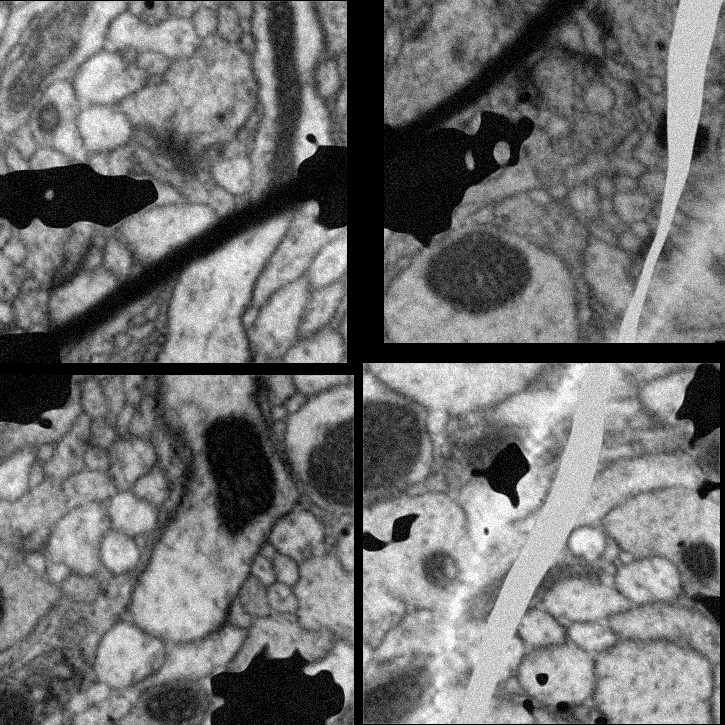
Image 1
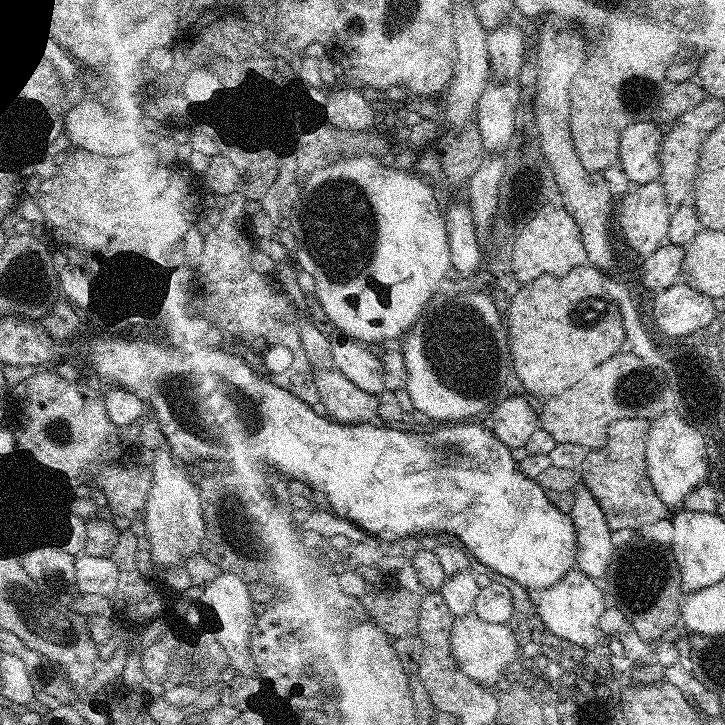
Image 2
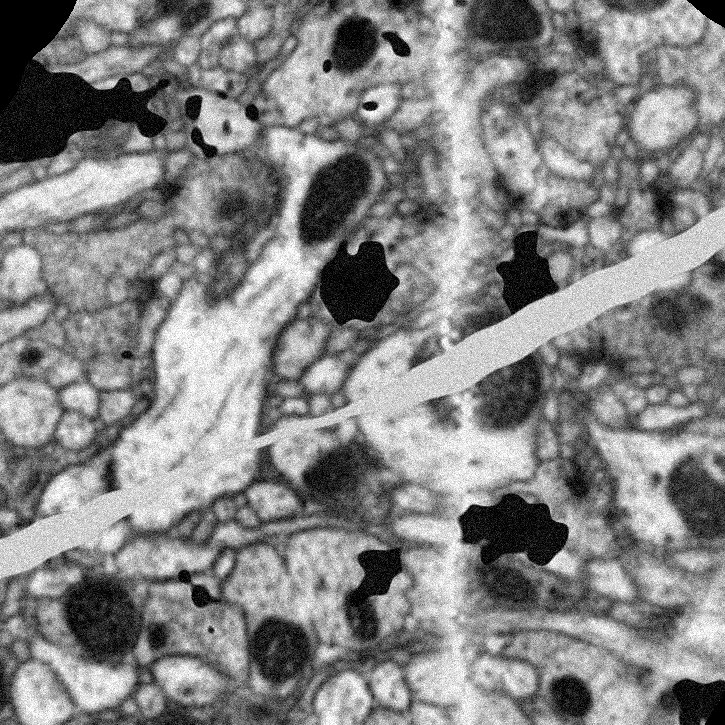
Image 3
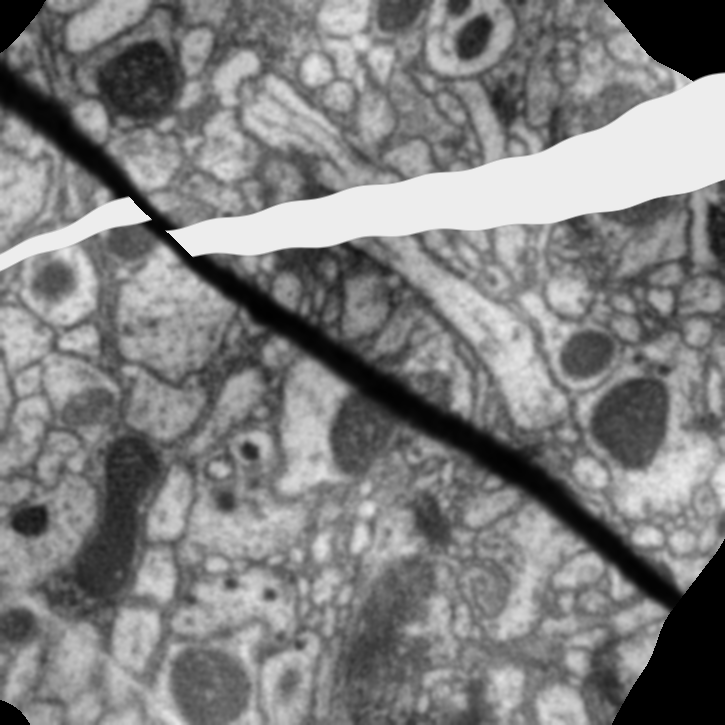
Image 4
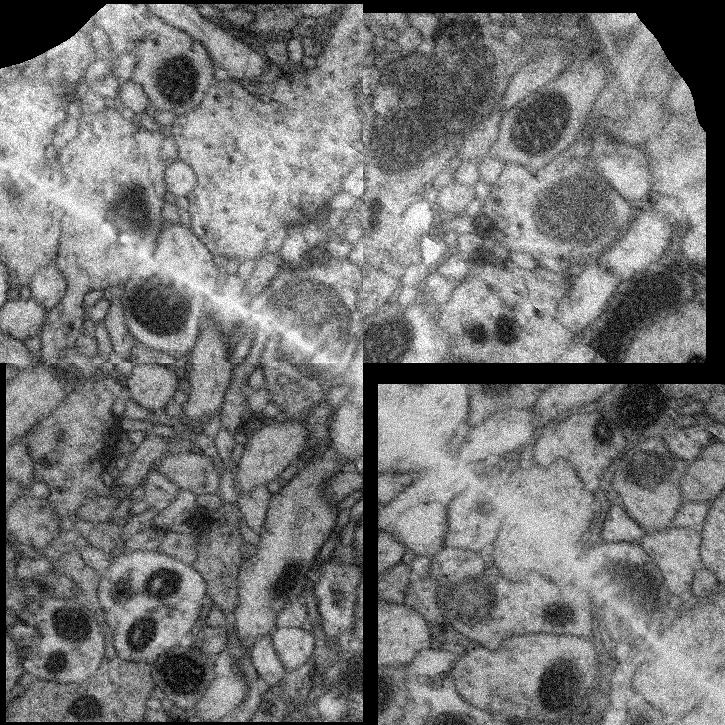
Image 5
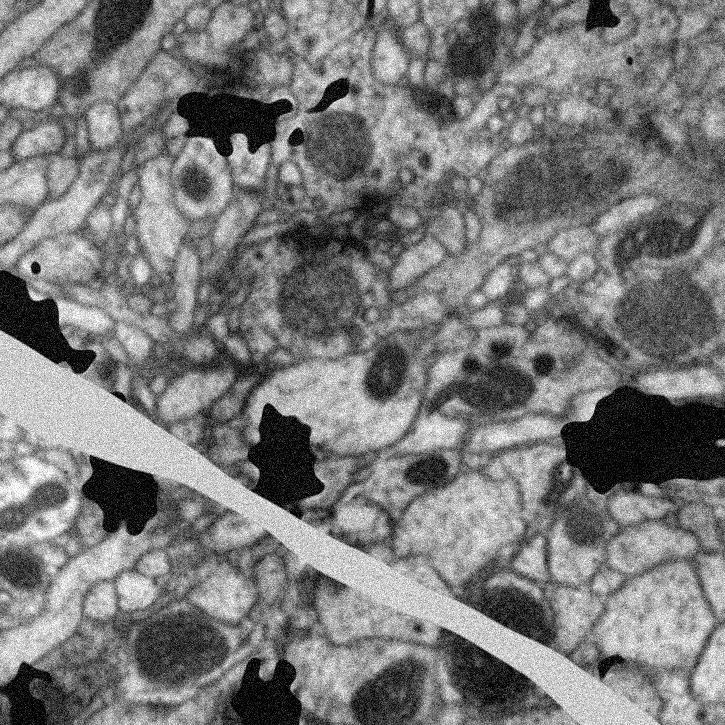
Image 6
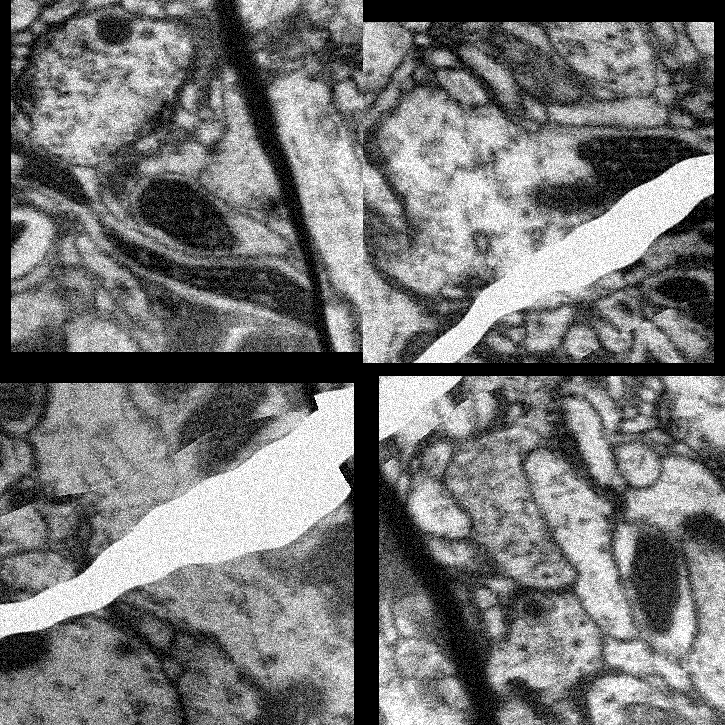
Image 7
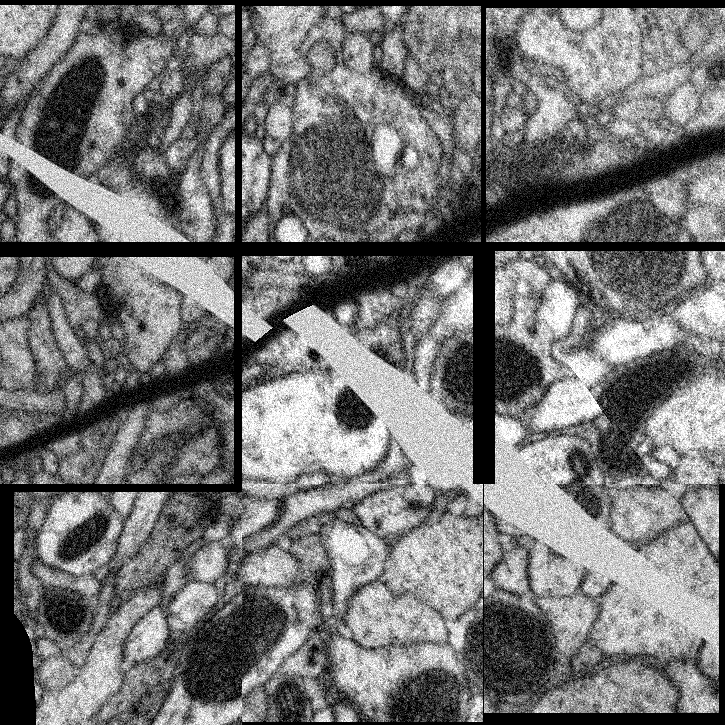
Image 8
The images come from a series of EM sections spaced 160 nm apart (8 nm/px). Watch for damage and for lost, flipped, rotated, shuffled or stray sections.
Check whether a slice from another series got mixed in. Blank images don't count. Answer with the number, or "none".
7

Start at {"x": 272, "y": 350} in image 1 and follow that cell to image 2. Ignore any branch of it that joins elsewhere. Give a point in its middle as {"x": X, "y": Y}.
{"x": 346, "y": 403}

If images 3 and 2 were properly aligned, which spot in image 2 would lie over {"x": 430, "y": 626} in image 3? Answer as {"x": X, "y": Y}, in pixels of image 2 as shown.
{"x": 588, "y": 241}

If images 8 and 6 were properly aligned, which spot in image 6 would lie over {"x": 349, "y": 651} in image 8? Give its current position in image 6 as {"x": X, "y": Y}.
{"x": 316, "y": 654}

